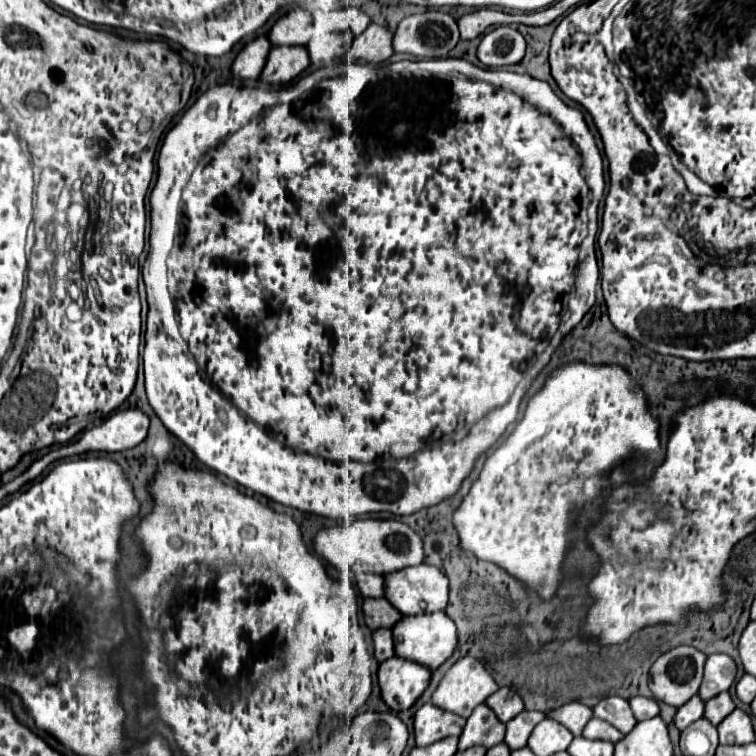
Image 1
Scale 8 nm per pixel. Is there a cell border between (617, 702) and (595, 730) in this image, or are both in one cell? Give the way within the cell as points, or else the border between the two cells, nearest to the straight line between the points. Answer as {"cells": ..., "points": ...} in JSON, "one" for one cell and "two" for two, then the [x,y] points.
{"cells":"two","points":[[593,717],[599,717],[611,723],[616,729],[625,734]]}

